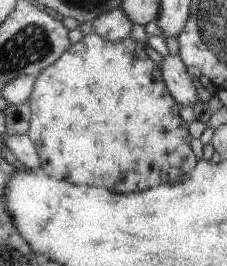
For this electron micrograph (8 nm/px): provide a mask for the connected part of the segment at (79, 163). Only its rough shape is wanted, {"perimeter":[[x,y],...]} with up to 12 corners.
{"perimeter":[[88,34],[37,78],[56,180],[134,193],[196,166],[144,42]]}

